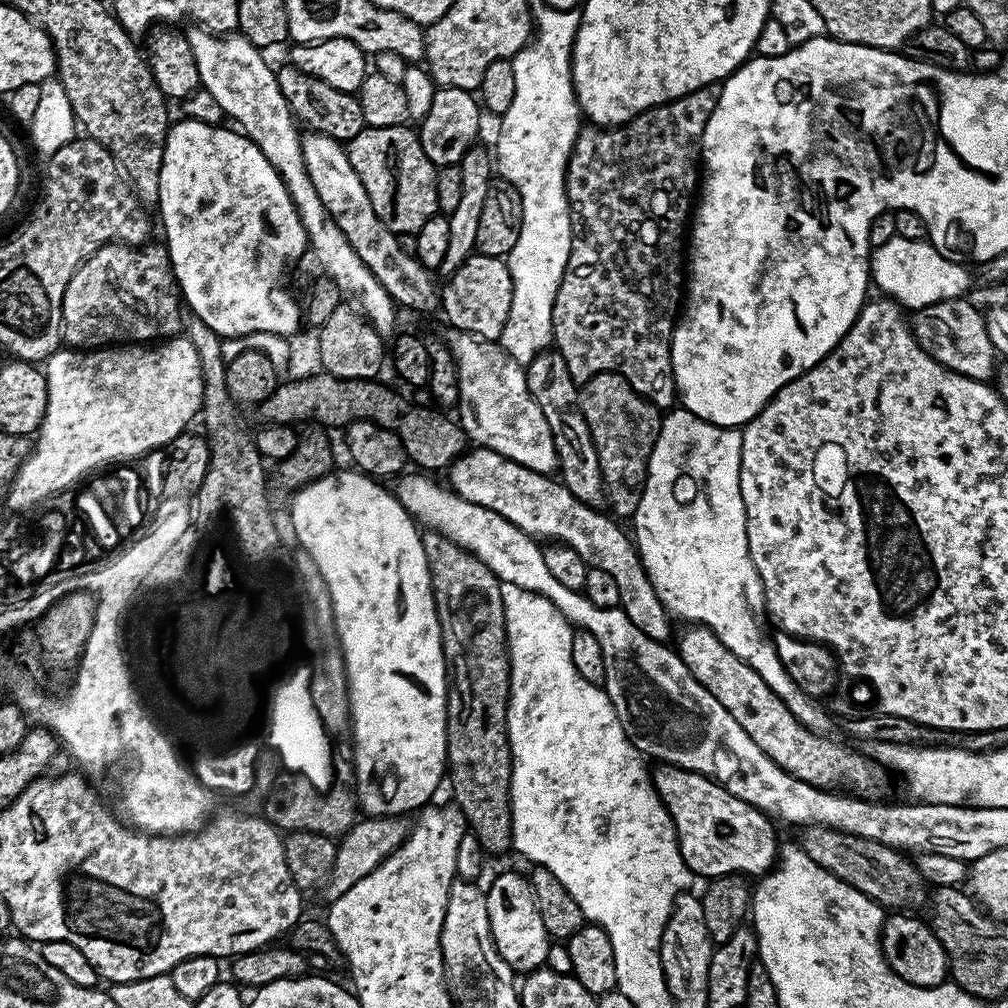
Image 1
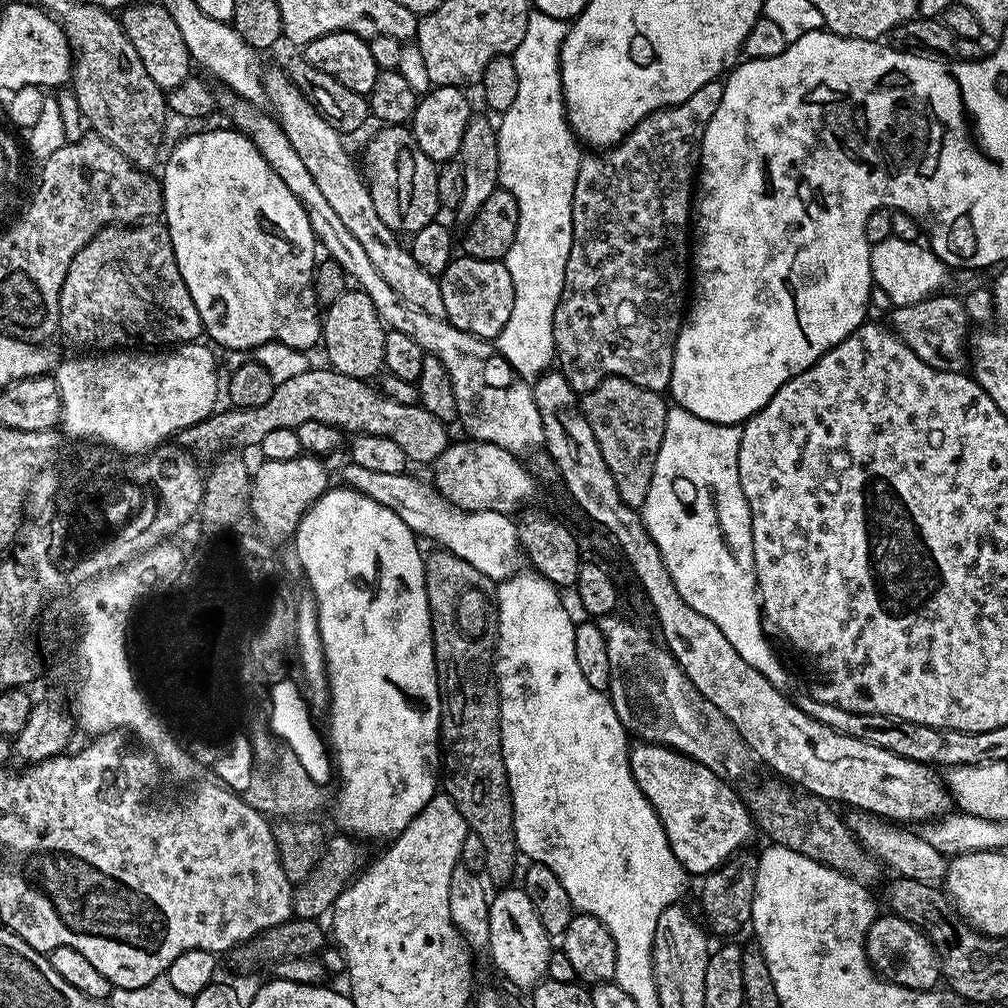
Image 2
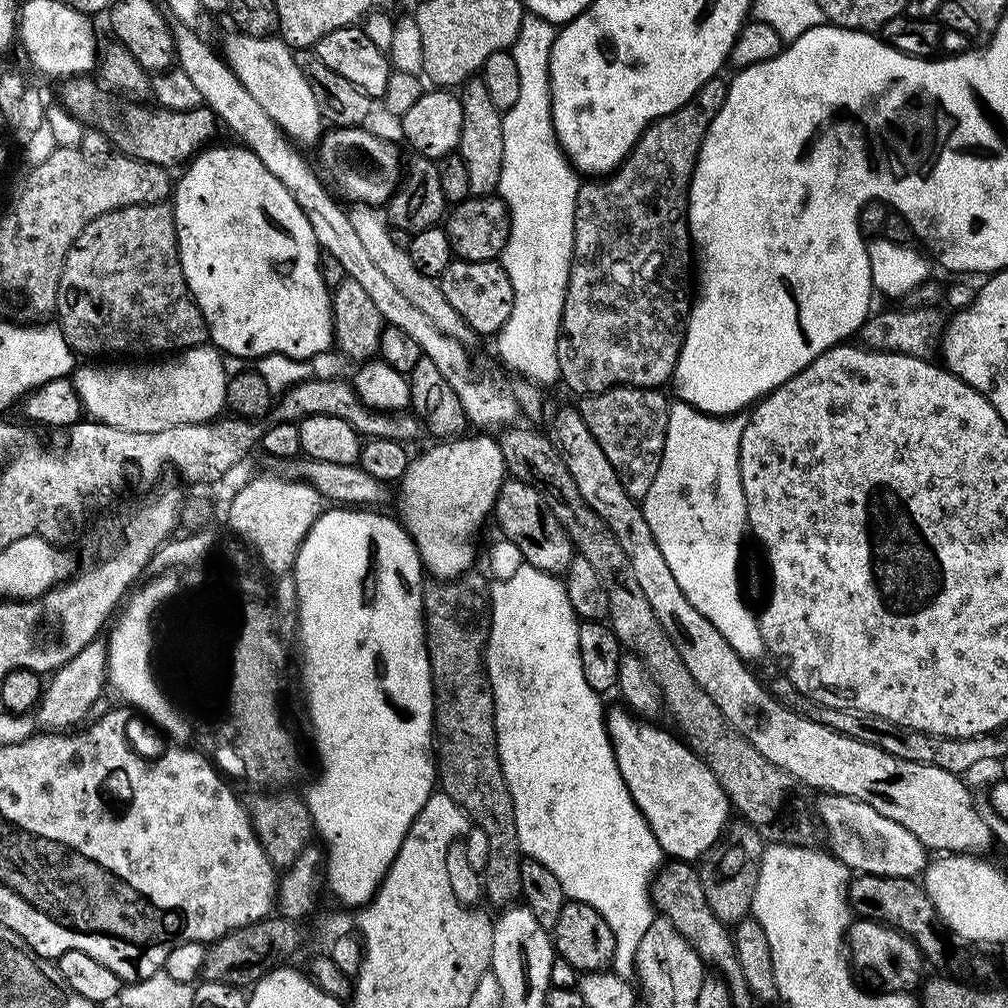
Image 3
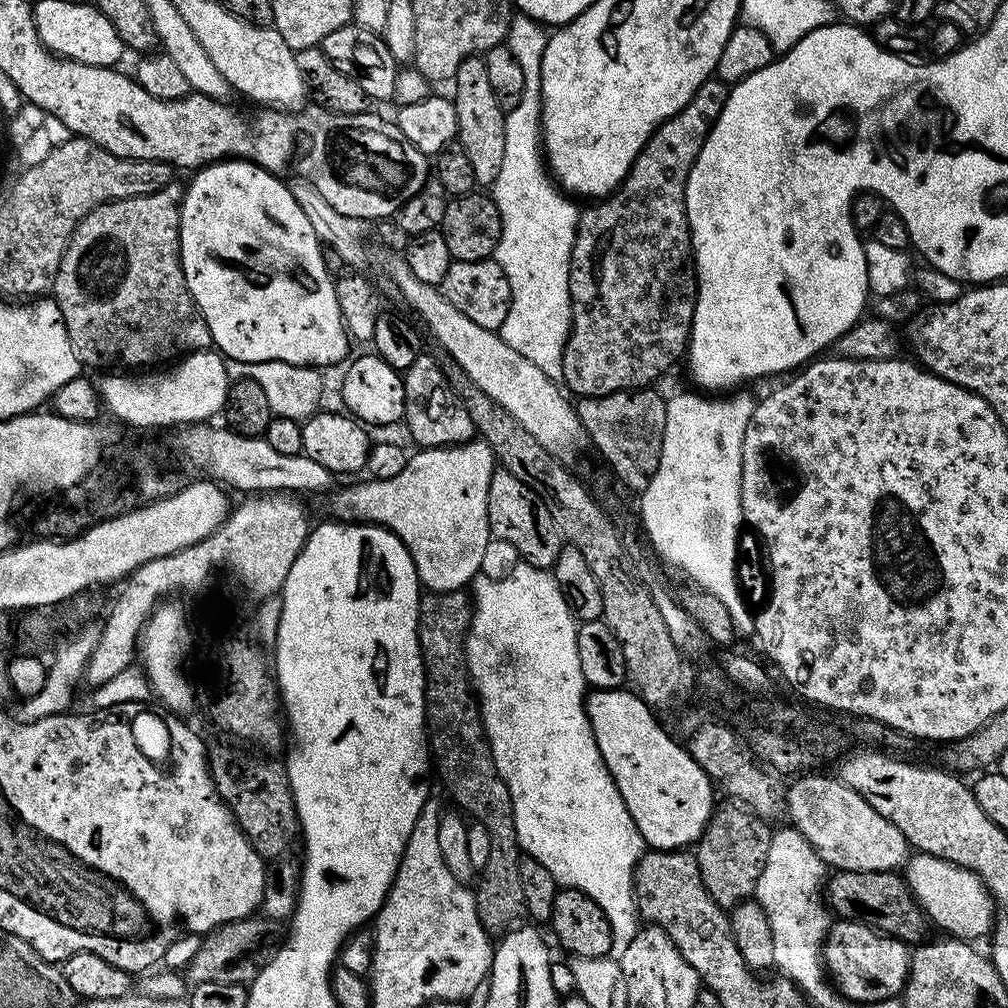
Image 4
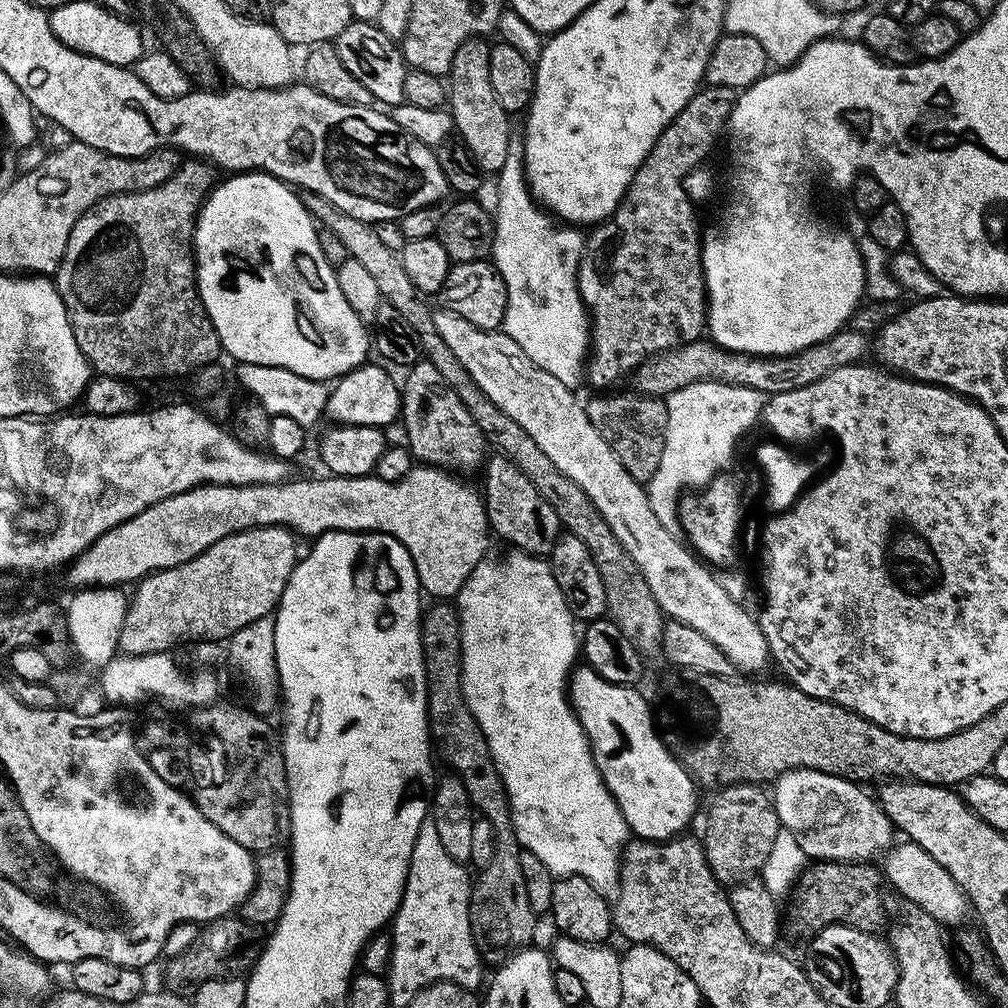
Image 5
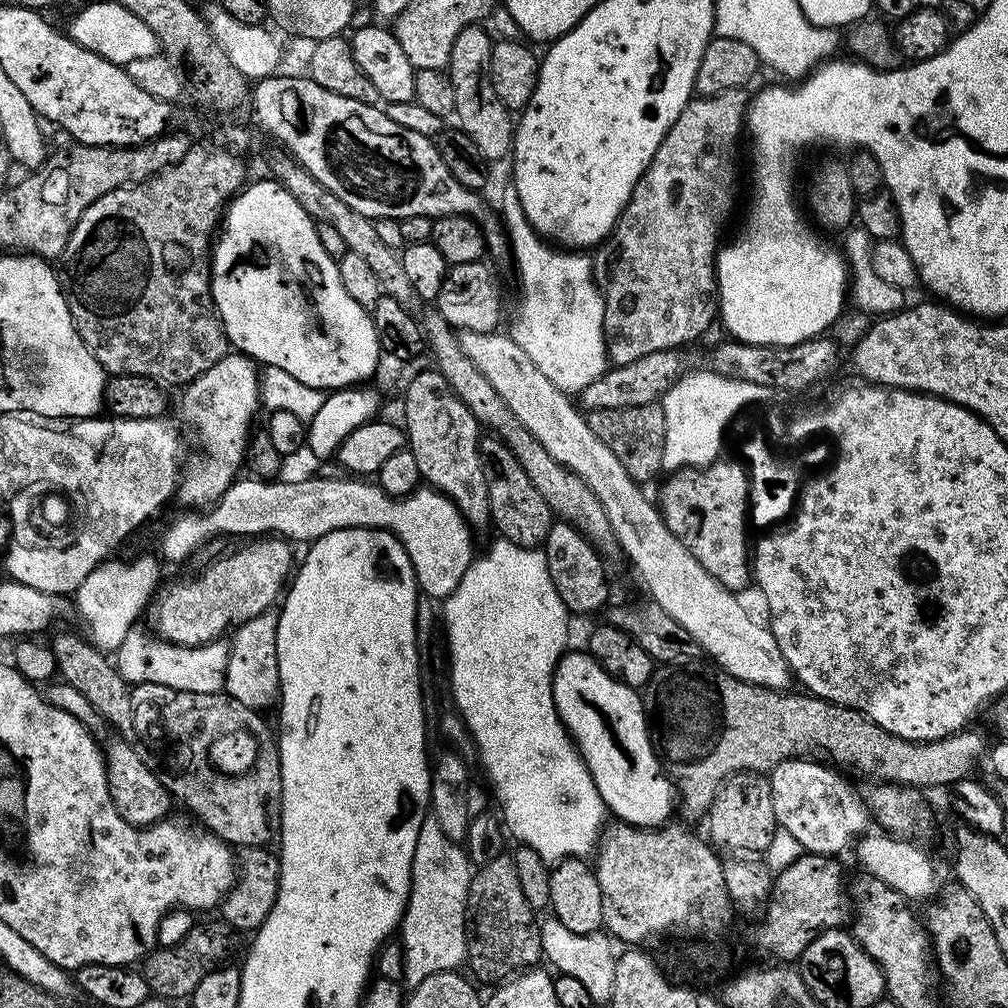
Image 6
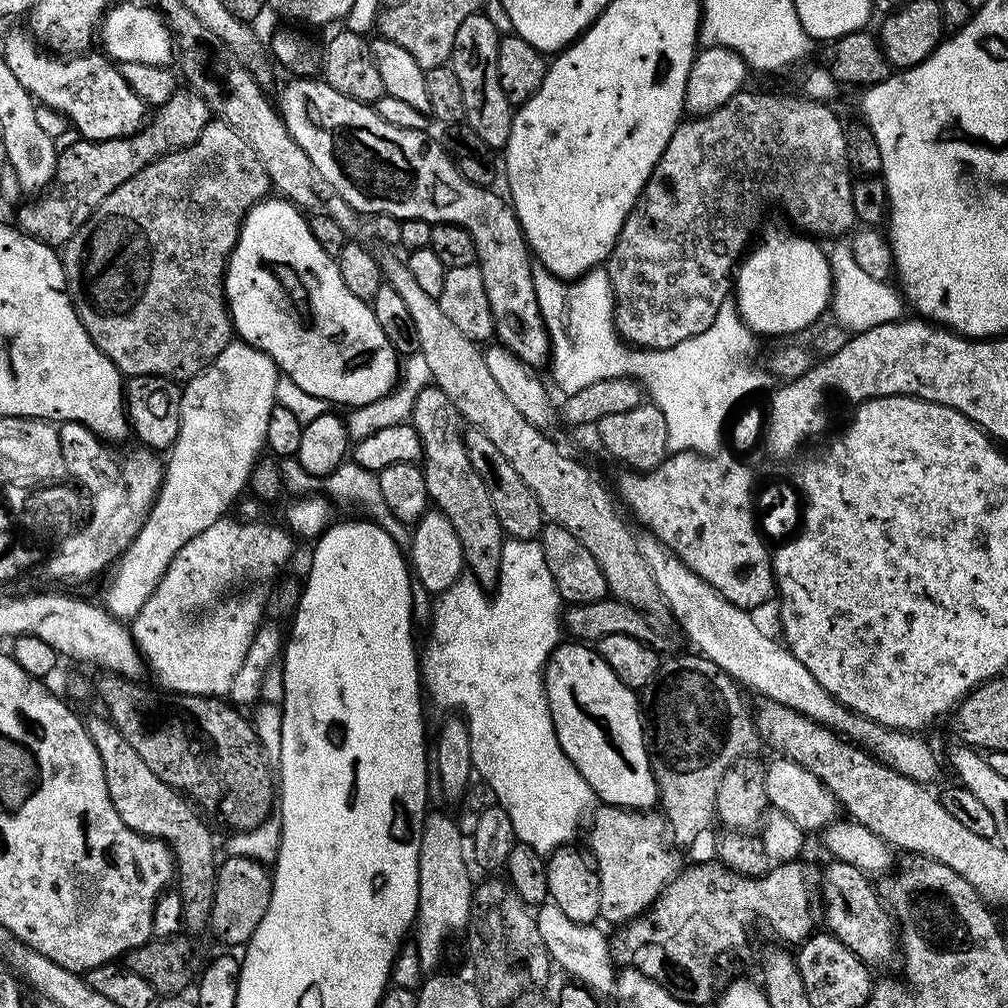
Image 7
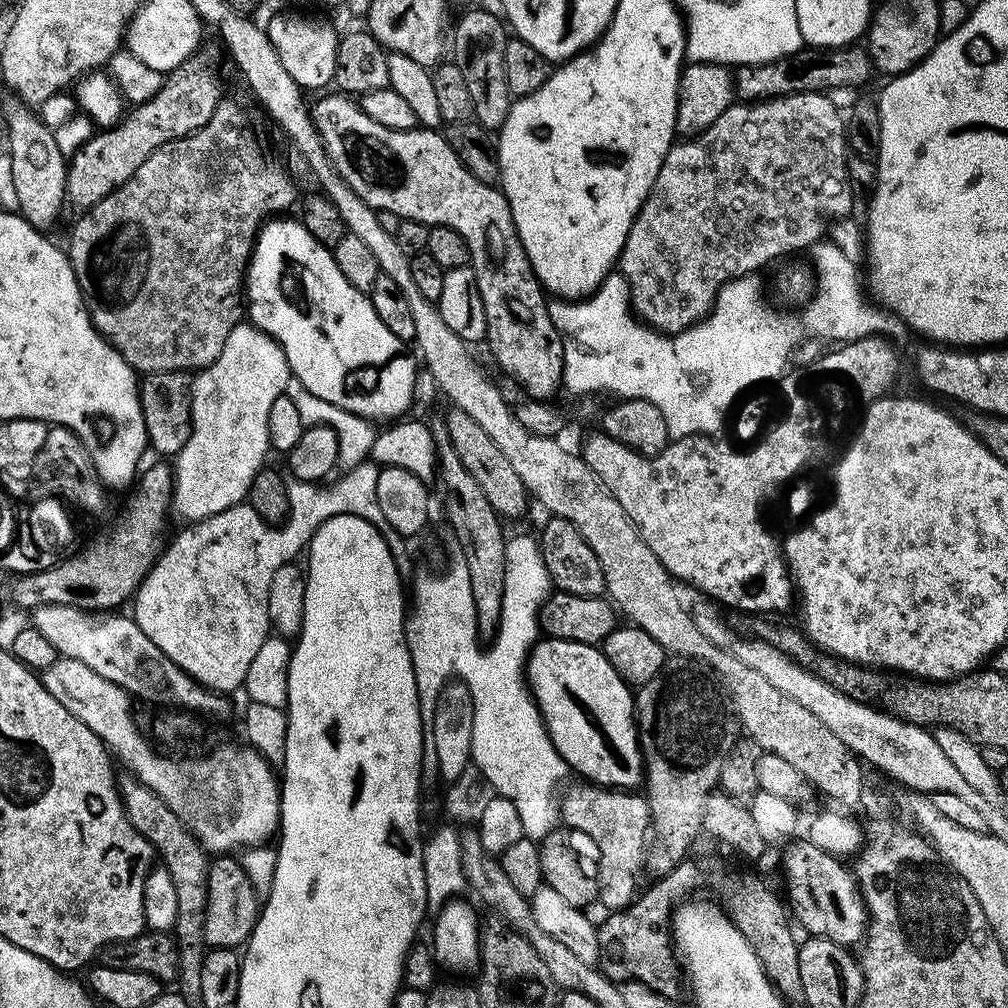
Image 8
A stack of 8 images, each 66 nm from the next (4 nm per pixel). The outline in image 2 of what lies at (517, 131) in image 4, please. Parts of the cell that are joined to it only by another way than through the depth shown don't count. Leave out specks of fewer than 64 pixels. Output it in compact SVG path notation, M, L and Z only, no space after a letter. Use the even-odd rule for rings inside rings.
M529 11L526 34L522 34L522 42L518 42L518 46L510 53L518 70L518 95L514 97L510 110L499 117L496 129L500 187L514 194L518 202L518 234L514 234L514 246L510 246L503 259L510 270L510 282L514 282L514 310L510 310L510 322L506 322L494 344L515 375L527 382L536 381L554 364L554 310L560 301L566 262L570 258L574 182L578 178L578 166L582 159L581 145L576 133L568 125L568 109L564 106L560 77L560 51L568 29L569 25L565 21L550 14Z

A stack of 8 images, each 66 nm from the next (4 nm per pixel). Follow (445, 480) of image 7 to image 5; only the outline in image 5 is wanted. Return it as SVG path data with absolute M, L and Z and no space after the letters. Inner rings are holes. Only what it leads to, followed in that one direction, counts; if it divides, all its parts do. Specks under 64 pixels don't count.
M427 358L411 365L405 372L408 373L404 380L402 376L400 410L404 432L408 435L408 451L421 465L443 468L453 474L479 469L486 460L486 441L474 418L470 418L470 410L466 410L462 398L454 394L450 382L438 374Z

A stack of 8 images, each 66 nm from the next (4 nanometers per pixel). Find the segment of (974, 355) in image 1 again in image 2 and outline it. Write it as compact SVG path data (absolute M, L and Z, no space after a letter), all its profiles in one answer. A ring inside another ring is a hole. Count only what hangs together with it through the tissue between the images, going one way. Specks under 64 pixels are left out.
M949 294L927 296L922 302L913 304L897 304L891 309L892 324L890 330L926 366L934 366L934 370L943 372L964 372L970 364L970 352L966 345L970 340L970 319L964 308L964 301Z

